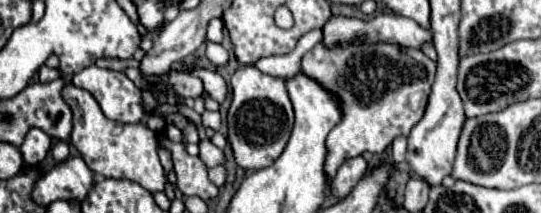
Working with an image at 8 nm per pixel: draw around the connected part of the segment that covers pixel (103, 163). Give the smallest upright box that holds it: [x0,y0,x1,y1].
[62,82,166,192]

